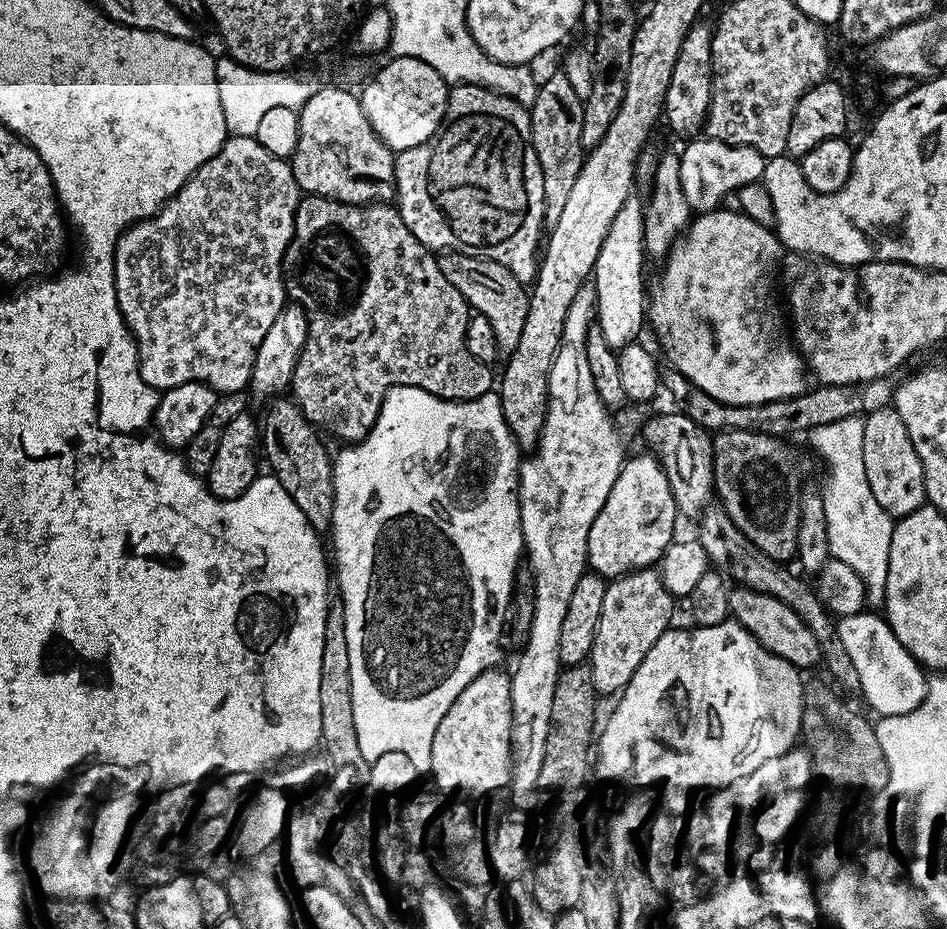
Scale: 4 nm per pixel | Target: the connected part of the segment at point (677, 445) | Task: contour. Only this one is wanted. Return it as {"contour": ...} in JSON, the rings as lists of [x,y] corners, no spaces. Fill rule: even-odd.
{"contour":[[[678,410],[658,414],[644,426],[644,438],[660,461],[674,496],[677,513],[684,519],[699,519],[715,493],[713,437]]]}

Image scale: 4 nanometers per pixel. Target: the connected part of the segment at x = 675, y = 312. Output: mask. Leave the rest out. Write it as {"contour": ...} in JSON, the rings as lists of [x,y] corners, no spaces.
{"contour":[[[713,210],[701,212],[688,224],[681,239],[673,244],[663,261],[664,273],[660,276],[660,288],[651,289],[650,316],[656,322],[656,328],[668,347],[668,356],[672,359],[671,367],[683,375],[694,388],[700,388],[720,403],[726,404],[764,404],[778,399],[797,396],[805,391],[804,372],[806,376],[806,360],[803,355],[790,343],[789,333],[780,324],[776,324],[776,308],[772,305],[772,283],[777,283],[778,269],[782,264],[782,245],[773,229],[758,226],[750,218],[746,218],[739,210],[724,212]]]}

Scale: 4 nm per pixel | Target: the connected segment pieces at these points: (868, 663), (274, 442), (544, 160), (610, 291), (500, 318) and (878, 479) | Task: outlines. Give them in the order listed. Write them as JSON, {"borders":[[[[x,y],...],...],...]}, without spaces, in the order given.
{"borders":[[[[865,610],[837,619],[839,638],[853,659],[858,673],[859,693],[867,704],[881,716],[897,716],[916,710],[928,693],[928,676],[923,667],[902,646],[883,615]]],[[[276,398],[267,405],[268,413],[262,416],[262,456],[268,459],[268,464],[273,468],[274,479],[282,482],[286,494],[298,502],[298,510],[306,514],[306,520],[318,534],[324,534],[332,527],[332,515],[334,514],[334,478],[332,477],[333,457],[328,456],[324,444],[320,441],[321,433],[308,421],[302,409],[291,398]]],[[[556,70],[537,87],[536,97],[530,106],[534,154],[542,166],[542,194],[544,195],[544,222],[551,226],[562,215],[566,202],[584,165],[586,150],[582,146],[582,114],[584,101],[574,94],[570,78],[564,71]]],[[[633,194],[618,210],[618,218],[602,242],[598,262],[594,269],[594,287],[596,289],[595,323],[602,330],[602,338],[614,349],[622,349],[628,344],[637,343],[640,331],[646,320],[646,288],[644,292],[644,204],[641,197]]],[[[444,252],[439,257],[442,274],[446,274],[446,282],[462,294],[469,309],[475,315],[486,318],[494,329],[494,339],[498,341],[501,354],[510,354],[514,346],[522,338],[522,330],[526,327],[528,313],[529,289],[502,262],[487,260],[481,256],[471,256],[461,252]]],[[[895,407],[874,410],[864,416],[862,430],[862,462],[866,462],[866,482],[874,490],[874,499],[889,516],[899,518],[918,510],[926,502],[922,462],[906,434],[902,418],[898,418]]]]}

